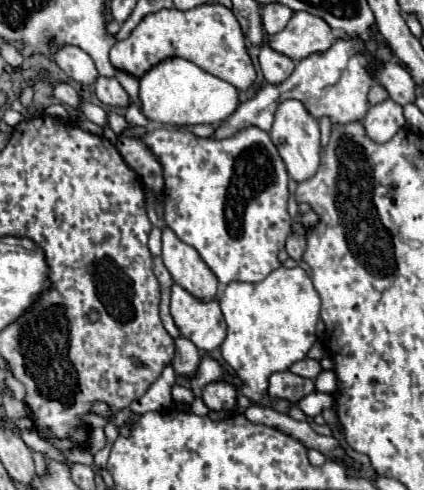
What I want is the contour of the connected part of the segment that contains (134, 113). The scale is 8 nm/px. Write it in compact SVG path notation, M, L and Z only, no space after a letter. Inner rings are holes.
M135 103L129 105L129 109L127 109L127 113L125 113L125 119L127 119L131 125L137 125L137 127L145 127L145 125L149 123L147 117L143 117L141 109L139 109Z

